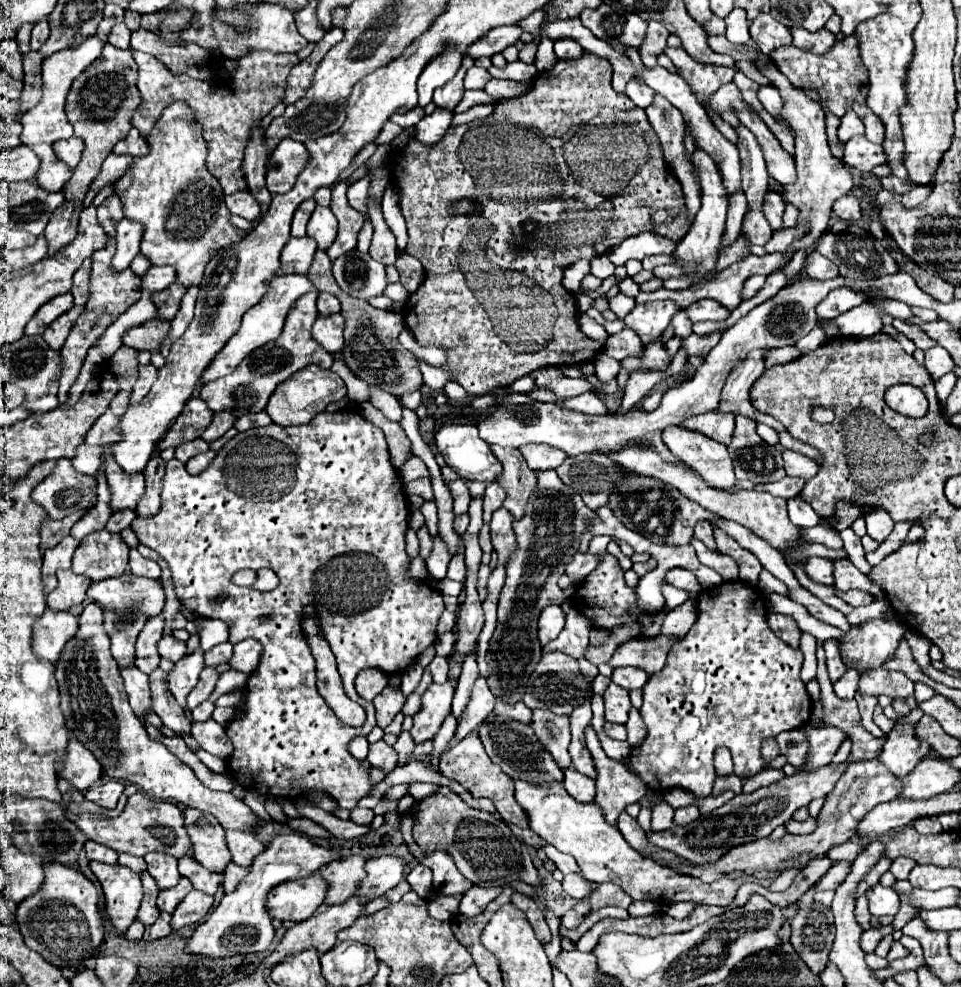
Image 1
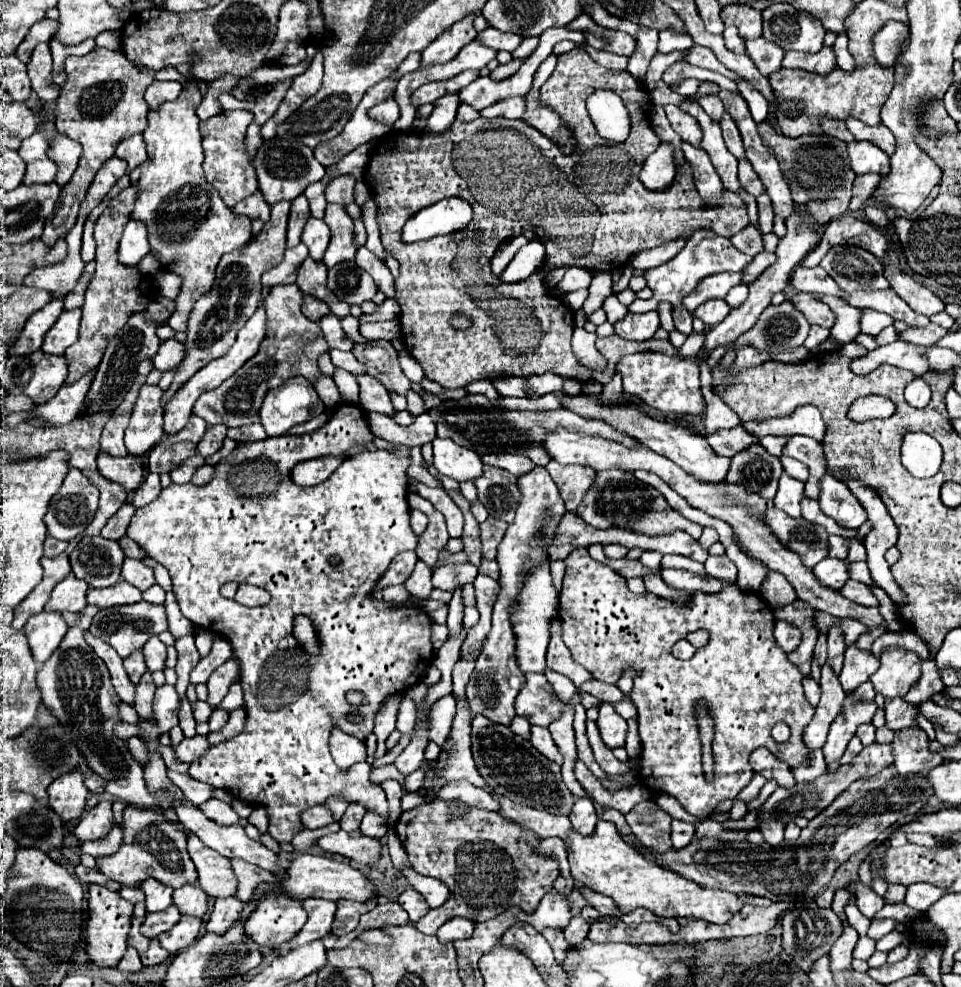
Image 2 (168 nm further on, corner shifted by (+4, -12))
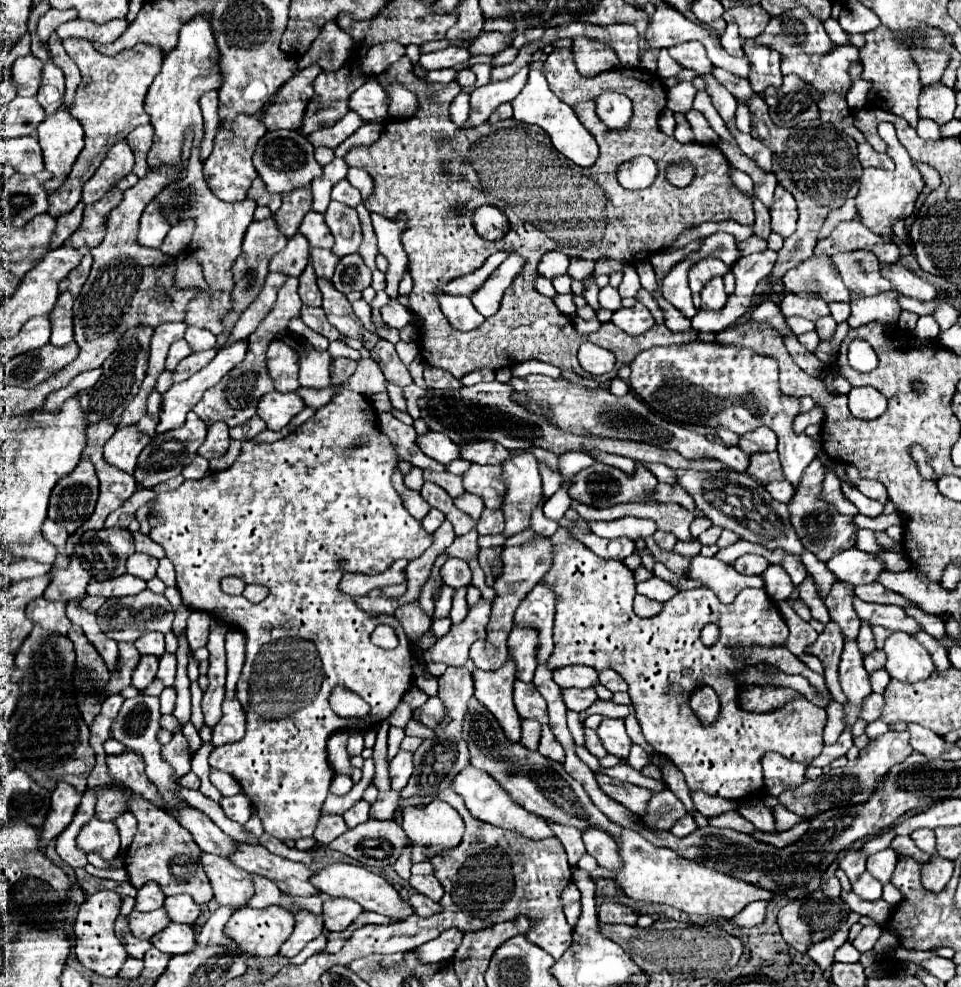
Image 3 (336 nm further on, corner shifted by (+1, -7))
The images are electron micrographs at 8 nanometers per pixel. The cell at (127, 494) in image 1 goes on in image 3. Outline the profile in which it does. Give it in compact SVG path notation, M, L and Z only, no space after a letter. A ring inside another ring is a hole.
M135 425L133 427L121 427L115 431L115 435L105 445L105 459L119 467L121 471L133 475L133 469L137 465L137 457L141 449L151 441L147 433L141 433Z

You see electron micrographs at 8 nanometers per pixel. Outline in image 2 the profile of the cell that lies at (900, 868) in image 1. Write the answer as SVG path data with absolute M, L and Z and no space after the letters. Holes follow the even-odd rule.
M890 884L884 900L886 902L902 902L904 894L906 894L906 886L902 886L902 884Z

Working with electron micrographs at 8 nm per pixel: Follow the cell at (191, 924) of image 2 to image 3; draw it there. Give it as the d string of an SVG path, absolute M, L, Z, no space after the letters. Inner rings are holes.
M169 923L161 933L151 937L151 943L169 955L183 955L189 953L197 943L195 943L195 931L191 925L181 925L181 923Z

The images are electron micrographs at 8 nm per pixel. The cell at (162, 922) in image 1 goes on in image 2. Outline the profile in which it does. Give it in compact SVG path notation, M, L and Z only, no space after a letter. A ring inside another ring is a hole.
M152 938L148 950L144 954L140 954L140 960L144 966L154 966L154 964L164 962L168 956L170 956L170 952L158 944L158 938Z

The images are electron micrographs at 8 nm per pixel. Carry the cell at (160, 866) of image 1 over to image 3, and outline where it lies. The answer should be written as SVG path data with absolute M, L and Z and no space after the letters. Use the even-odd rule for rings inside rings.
M145 883L139 889L139 895L135 899L135 911L155 911L159 907L163 907L165 895L161 893L161 889L153 883Z

